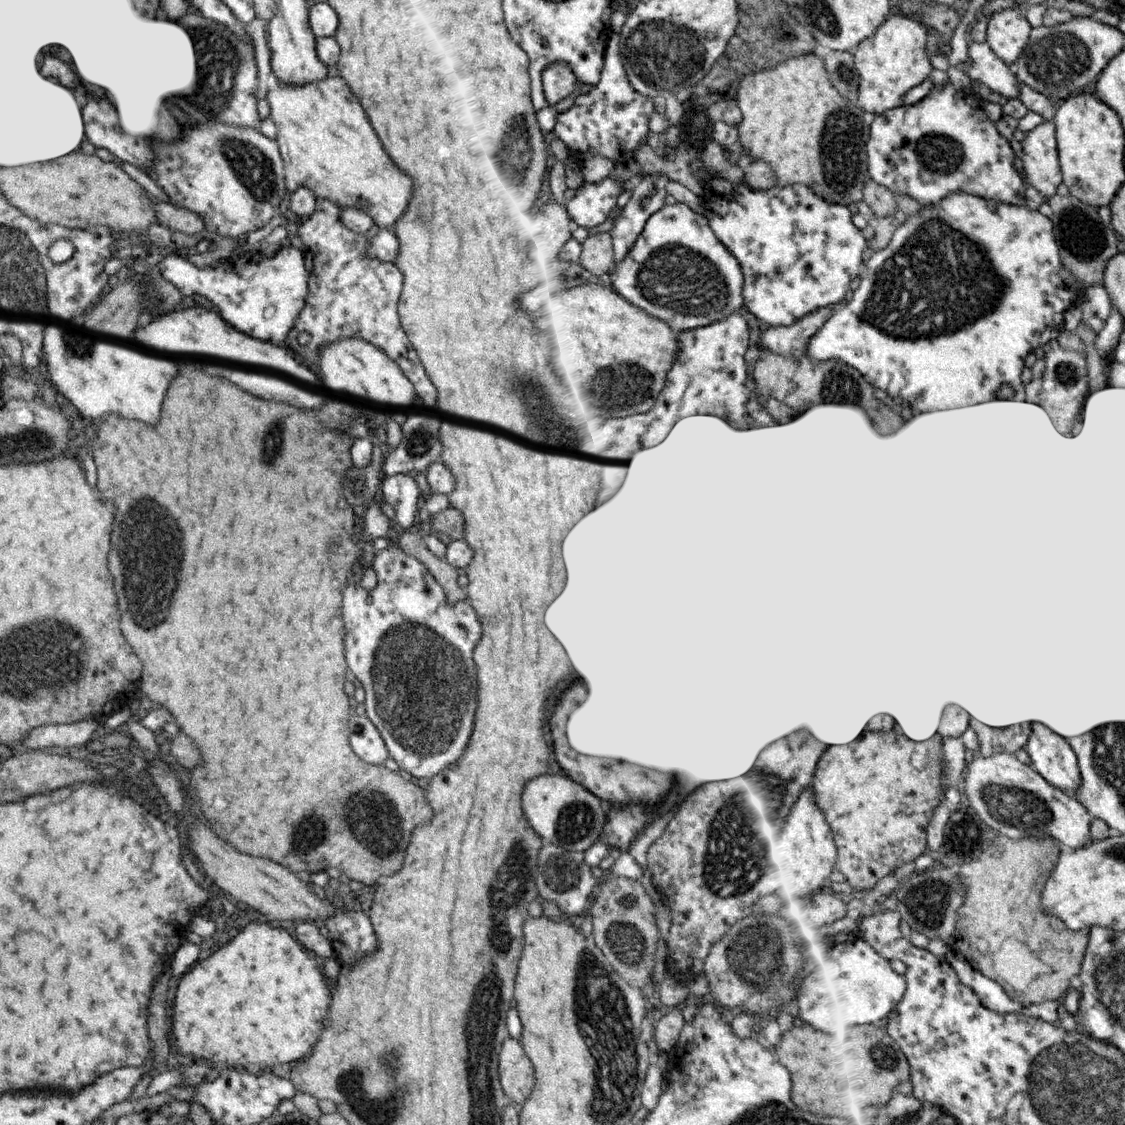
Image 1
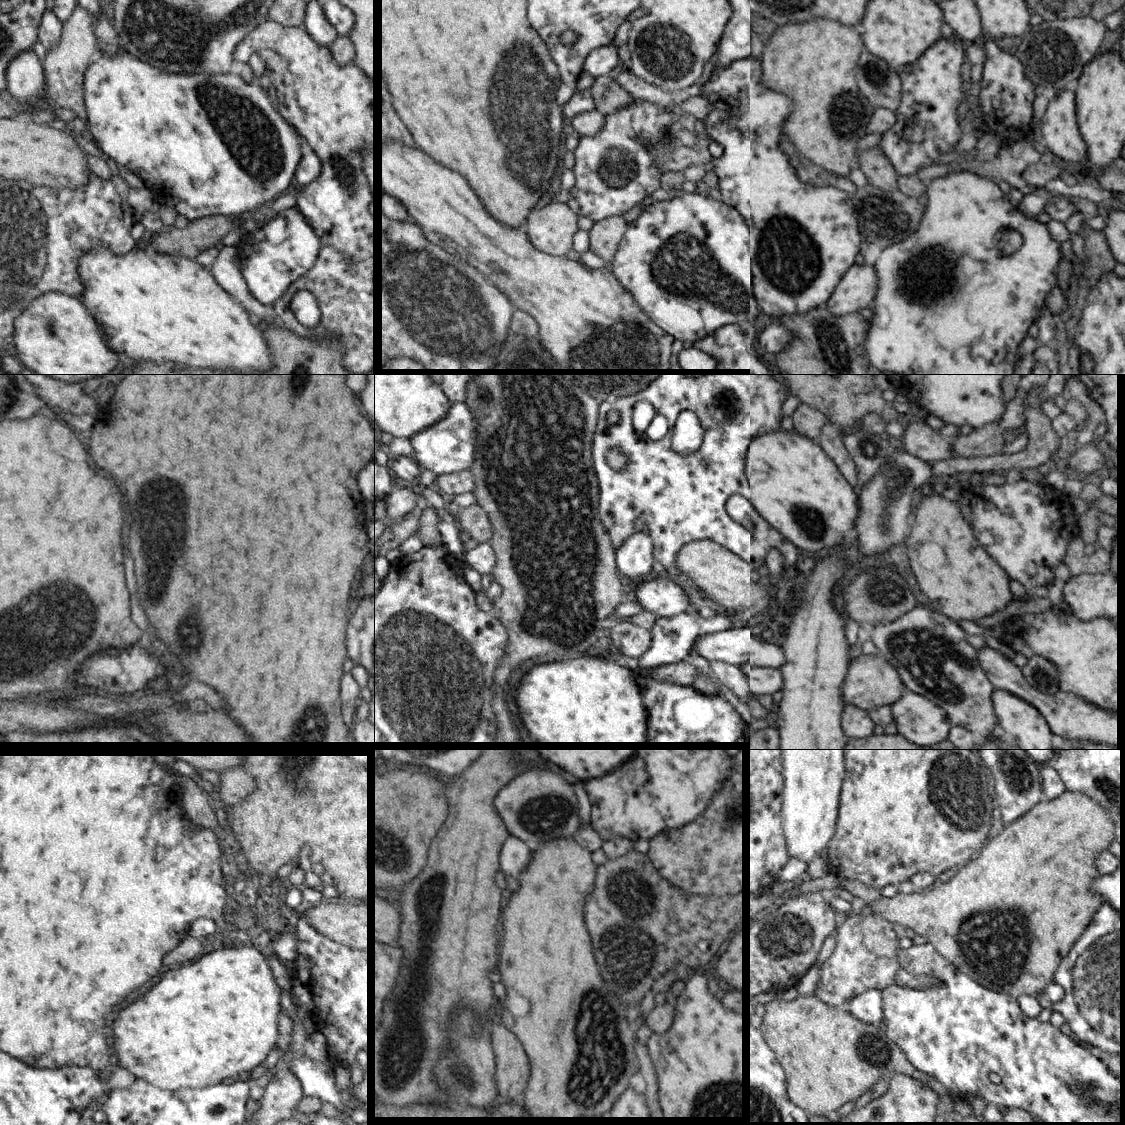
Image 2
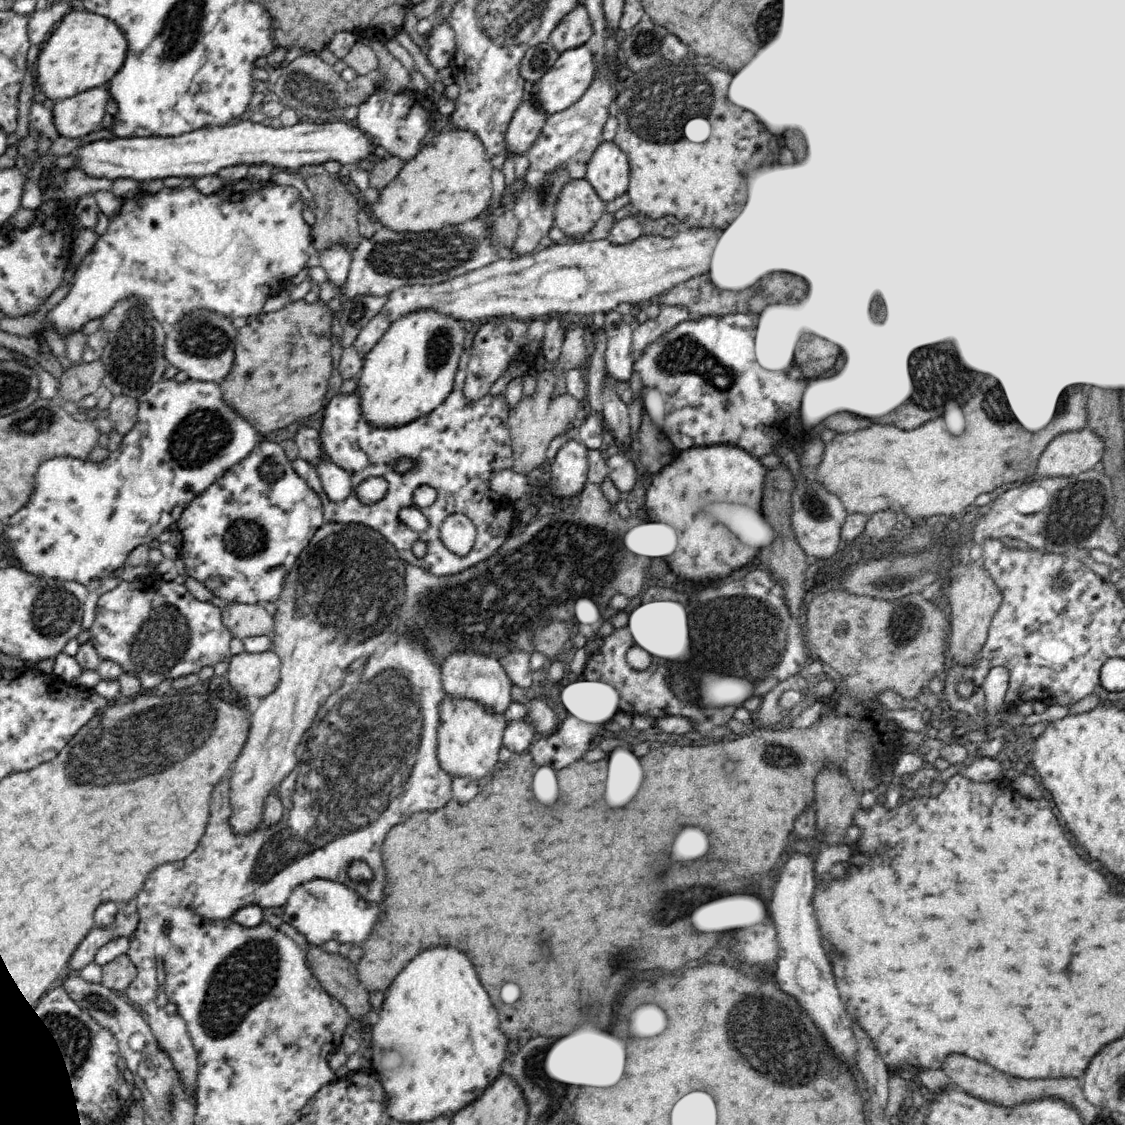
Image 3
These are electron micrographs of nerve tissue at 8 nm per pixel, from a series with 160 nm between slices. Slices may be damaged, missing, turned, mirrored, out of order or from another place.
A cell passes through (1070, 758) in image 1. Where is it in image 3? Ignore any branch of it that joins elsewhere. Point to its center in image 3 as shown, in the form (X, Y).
(561, 86)

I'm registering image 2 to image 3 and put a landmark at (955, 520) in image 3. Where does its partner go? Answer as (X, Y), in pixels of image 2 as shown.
(482, 943)

